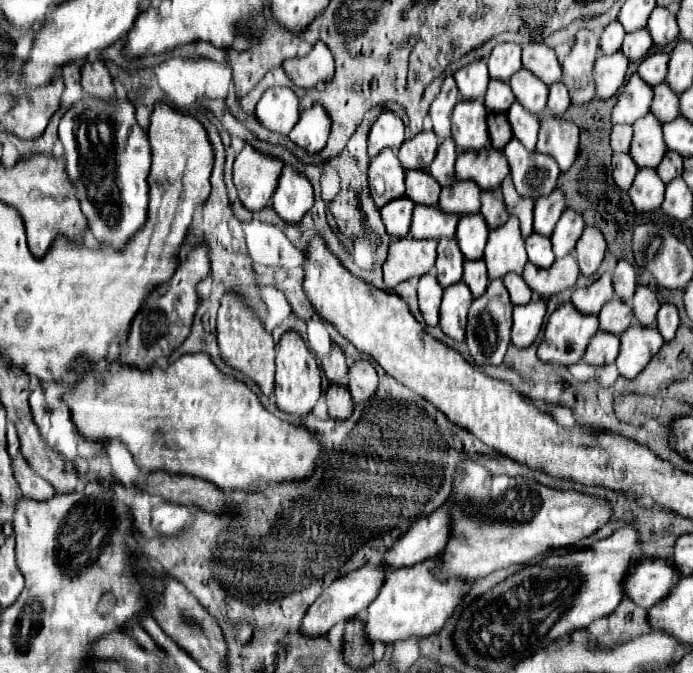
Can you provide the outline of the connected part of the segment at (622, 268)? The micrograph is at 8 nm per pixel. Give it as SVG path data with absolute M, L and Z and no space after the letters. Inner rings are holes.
M619 260L613 272L613 290L621 302L629 302L637 288L635 268L627 260Z

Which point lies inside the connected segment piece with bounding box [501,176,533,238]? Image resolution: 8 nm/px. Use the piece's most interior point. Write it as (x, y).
(516, 206)

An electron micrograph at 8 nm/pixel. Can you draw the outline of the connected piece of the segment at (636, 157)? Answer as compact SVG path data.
M651 112L633 124L633 140L629 154L637 168L659 166L665 154L665 142L661 140L661 124L657 124L657 118Z

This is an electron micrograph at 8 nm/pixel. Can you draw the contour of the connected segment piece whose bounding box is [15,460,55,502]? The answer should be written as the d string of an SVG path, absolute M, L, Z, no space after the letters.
M15 460L15 480L19 484L19 490L23 492L23 496L29 496L31 500L49 500L53 498L53 486L43 480L41 476L37 476L29 466L27 462L23 460Z

